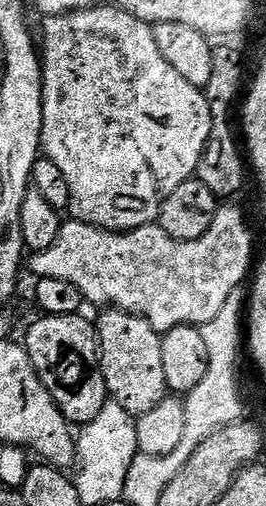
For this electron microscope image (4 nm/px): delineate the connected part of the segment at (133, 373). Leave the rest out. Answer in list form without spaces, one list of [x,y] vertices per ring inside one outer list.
[[[107,309],[100,315],[103,316],[97,319],[99,368],[103,370],[108,396],[131,415],[138,417],[149,413],[149,409],[161,405],[161,401],[168,398],[169,395],[167,382],[165,381],[163,359],[161,358],[162,334],[155,331],[153,325],[149,325],[149,321],[145,321],[139,315],[130,315],[128,311]]]

